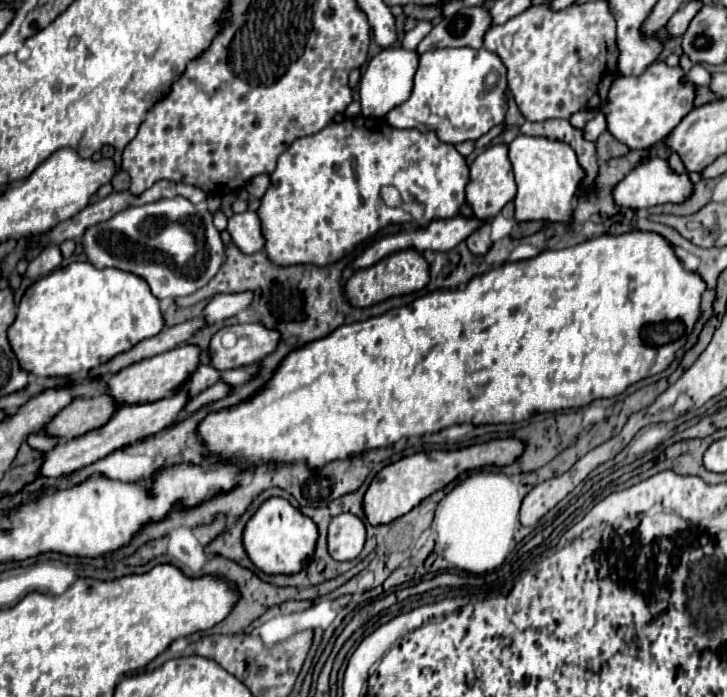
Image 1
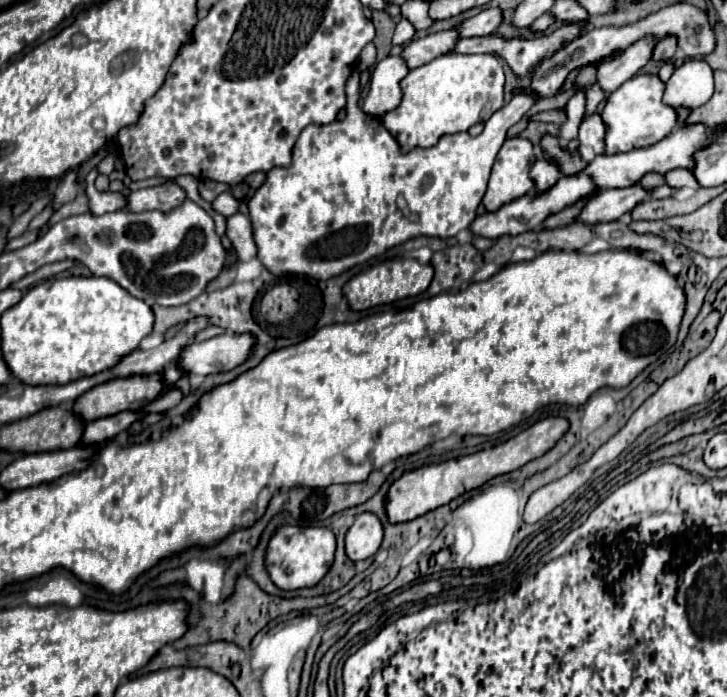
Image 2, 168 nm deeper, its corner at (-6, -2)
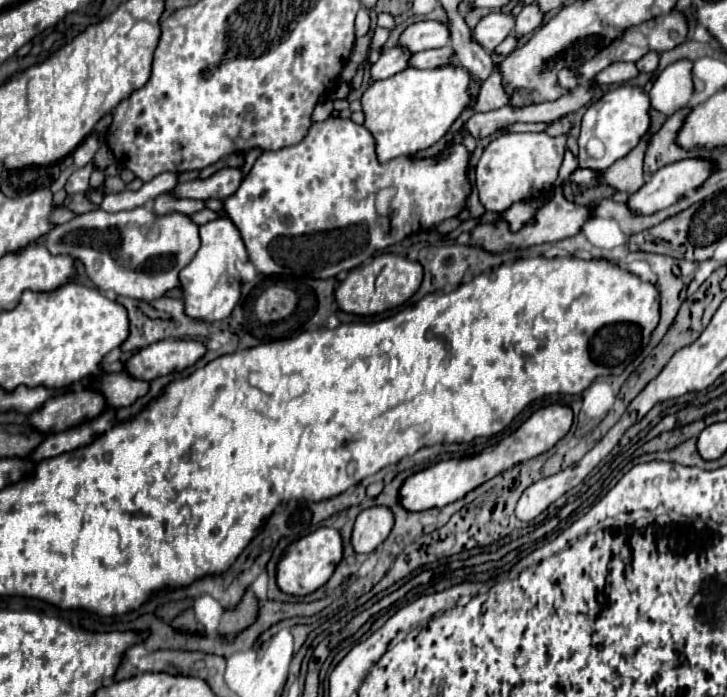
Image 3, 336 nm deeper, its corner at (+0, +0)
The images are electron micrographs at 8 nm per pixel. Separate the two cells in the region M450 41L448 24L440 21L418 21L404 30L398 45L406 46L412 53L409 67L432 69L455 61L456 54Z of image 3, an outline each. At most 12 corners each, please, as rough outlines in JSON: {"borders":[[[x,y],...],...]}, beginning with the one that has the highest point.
{"borders":[[[410,24],[398,45],[410,53],[442,48],[451,41],[449,25]],[[451,43],[412,54],[409,67],[432,69],[455,61]]]}

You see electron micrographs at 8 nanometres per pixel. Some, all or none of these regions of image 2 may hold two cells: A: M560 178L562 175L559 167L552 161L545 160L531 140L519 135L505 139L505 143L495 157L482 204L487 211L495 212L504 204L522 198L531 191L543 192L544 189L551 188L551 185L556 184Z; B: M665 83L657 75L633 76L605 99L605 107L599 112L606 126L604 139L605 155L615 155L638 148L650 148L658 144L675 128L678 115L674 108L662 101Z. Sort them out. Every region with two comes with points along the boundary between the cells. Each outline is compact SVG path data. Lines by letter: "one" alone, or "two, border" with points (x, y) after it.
A: two, border (537, 151), (529, 170), (529, 174), (534, 182), (534, 190)
B: one

